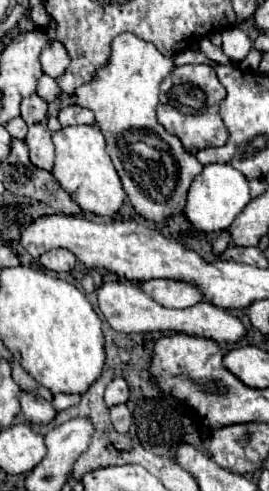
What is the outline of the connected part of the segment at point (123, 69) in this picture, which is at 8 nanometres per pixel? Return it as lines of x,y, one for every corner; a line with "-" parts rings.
119,34
111,42
107,64
95,70
91,82
75,90
75,104
95,114
95,126
105,136
107,154
135,212
153,222
163,222
183,212
187,188
203,170
199,160
183,148
181,140
157,122
159,86
171,68
173,60
163,56
151,42
131,34

